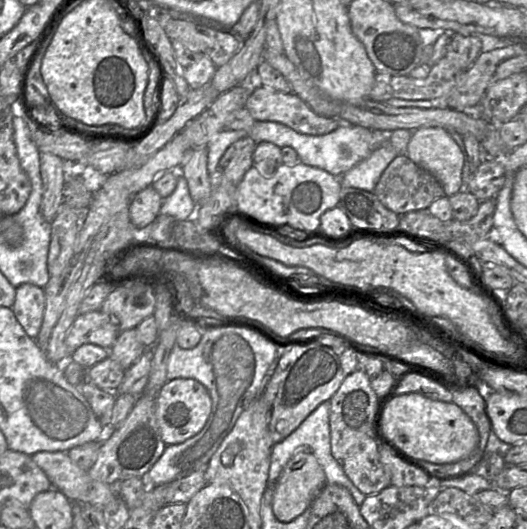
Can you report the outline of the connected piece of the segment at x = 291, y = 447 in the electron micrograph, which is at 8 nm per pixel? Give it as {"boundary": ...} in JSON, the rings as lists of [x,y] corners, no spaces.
{"boundary":[[[330,400],[321,403],[290,435],[282,441],[275,443],[271,449],[270,468],[268,474],[268,485],[275,484],[283,468],[290,458],[298,451],[312,453],[324,470],[326,483],[345,487],[352,495],[357,505],[361,505],[366,496],[345,475],[340,461],[336,460],[331,453],[330,436]]]}

